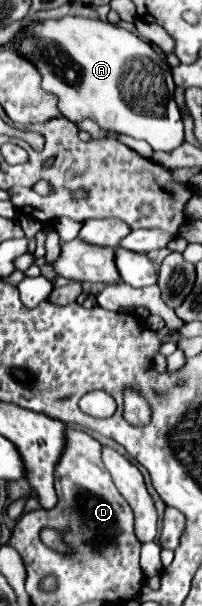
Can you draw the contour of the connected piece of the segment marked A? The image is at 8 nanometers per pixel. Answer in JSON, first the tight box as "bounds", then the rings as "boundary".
{"bounds":[16,16,184,152],"boundary":[[[66,16],[62,20],[46,20],[26,28],[26,32],[28,36],[16,50],[28,60],[32,60],[36,68],[40,68],[42,88],[58,96],[58,108],[64,118],[76,124],[86,118],[92,118],[104,130],[114,130],[138,140],[146,140],[154,150],[164,152],[170,152],[184,142],[182,118],[174,100],[172,68],[168,66],[166,56],[154,50],[150,42],[142,40],[140,36],[134,36],[132,32],[116,24],[76,16]]]}

